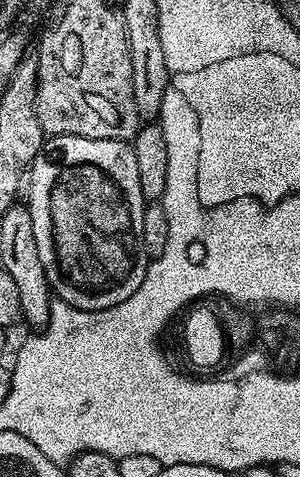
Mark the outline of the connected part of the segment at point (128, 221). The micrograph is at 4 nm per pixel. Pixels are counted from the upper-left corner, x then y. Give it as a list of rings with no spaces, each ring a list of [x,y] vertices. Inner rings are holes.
[[[55,134],[46,137],[40,152],[35,156],[33,165],[27,171],[27,194],[28,190],[27,205],[31,212],[31,224],[35,228],[35,244],[39,248],[39,260],[43,260],[43,272],[47,272],[50,291],[56,297],[62,298],[64,302],[80,310],[102,310],[127,300],[127,296],[131,296],[131,292],[135,292],[135,288],[143,284],[147,265],[147,255],[143,244],[143,212],[147,200],[139,188],[139,164],[135,160],[135,152],[129,142],[71,136],[70,134]]]

